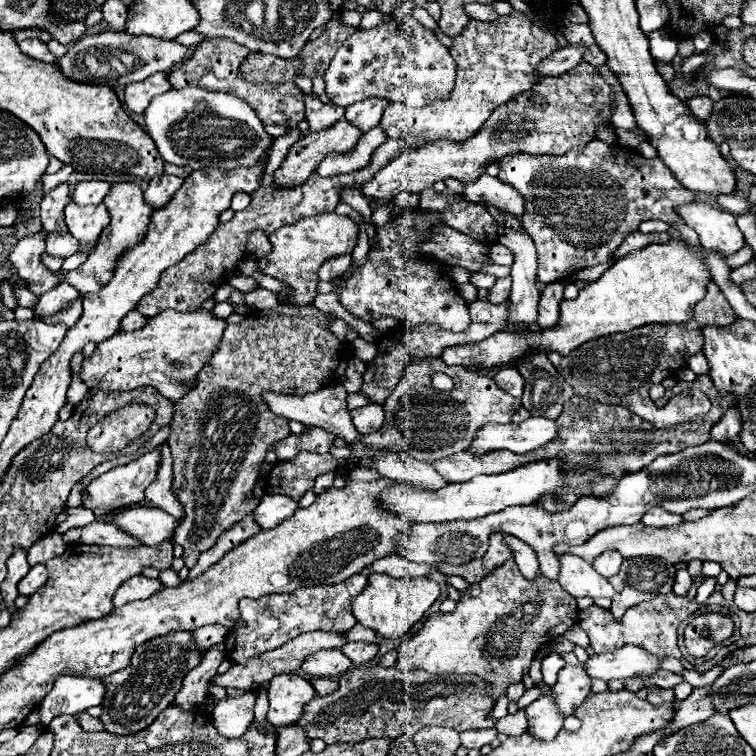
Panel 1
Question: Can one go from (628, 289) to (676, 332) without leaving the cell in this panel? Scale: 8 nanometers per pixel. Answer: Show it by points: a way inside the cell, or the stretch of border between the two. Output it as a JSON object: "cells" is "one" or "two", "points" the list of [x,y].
{"cells":"two","points":[[618,333],[632,331],[637,327],[644,327],[648,324],[666,325],[669,323],[689,322],[693,318],[695,305],[700,300]]}

